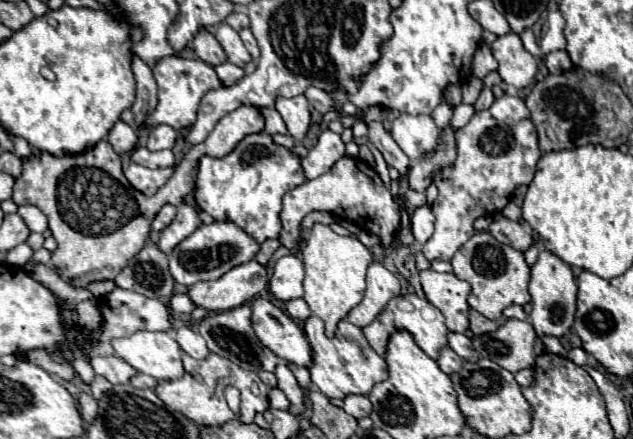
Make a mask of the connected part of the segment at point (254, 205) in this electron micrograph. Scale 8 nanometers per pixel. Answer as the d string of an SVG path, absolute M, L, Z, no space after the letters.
M265 133L247 135L229 155L223 159L201 157L195 171L197 205L213 215L215 221L233 221L257 243L275 239L281 233L281 197L305 181L299 159L285 147L275 145Z

